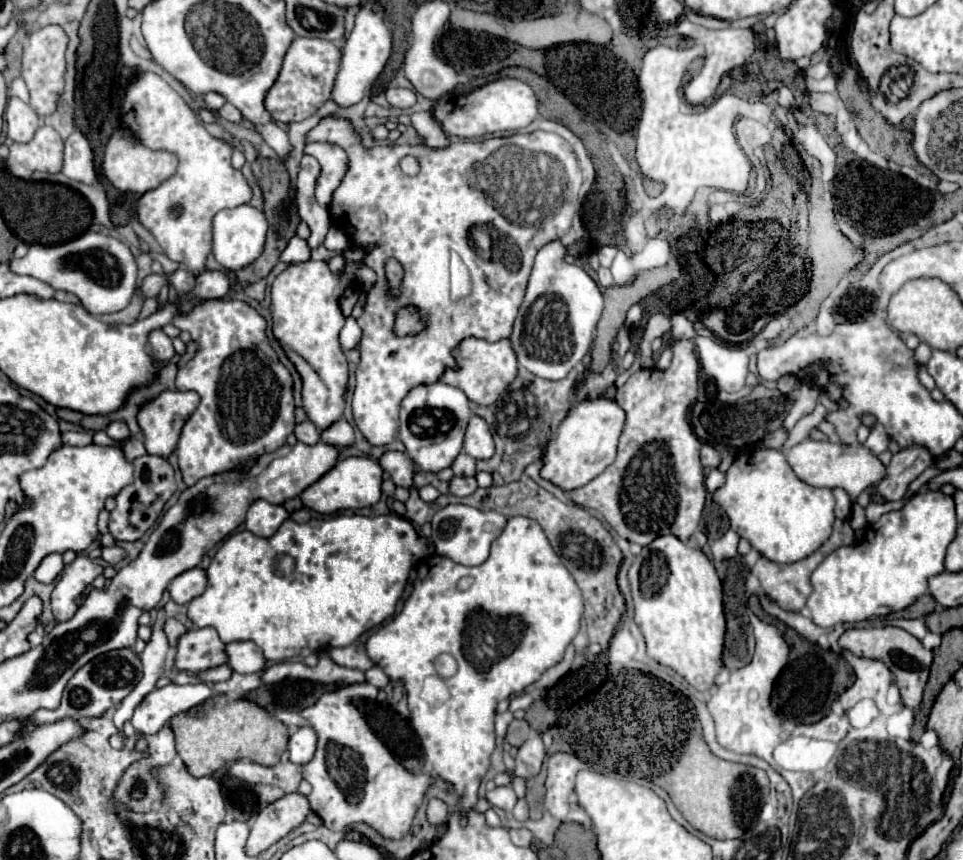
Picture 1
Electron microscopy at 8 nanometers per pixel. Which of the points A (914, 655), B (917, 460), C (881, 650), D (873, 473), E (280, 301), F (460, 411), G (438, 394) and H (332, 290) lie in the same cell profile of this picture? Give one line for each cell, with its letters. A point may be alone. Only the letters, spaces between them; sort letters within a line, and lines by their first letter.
A C
B
D
E H
F G

